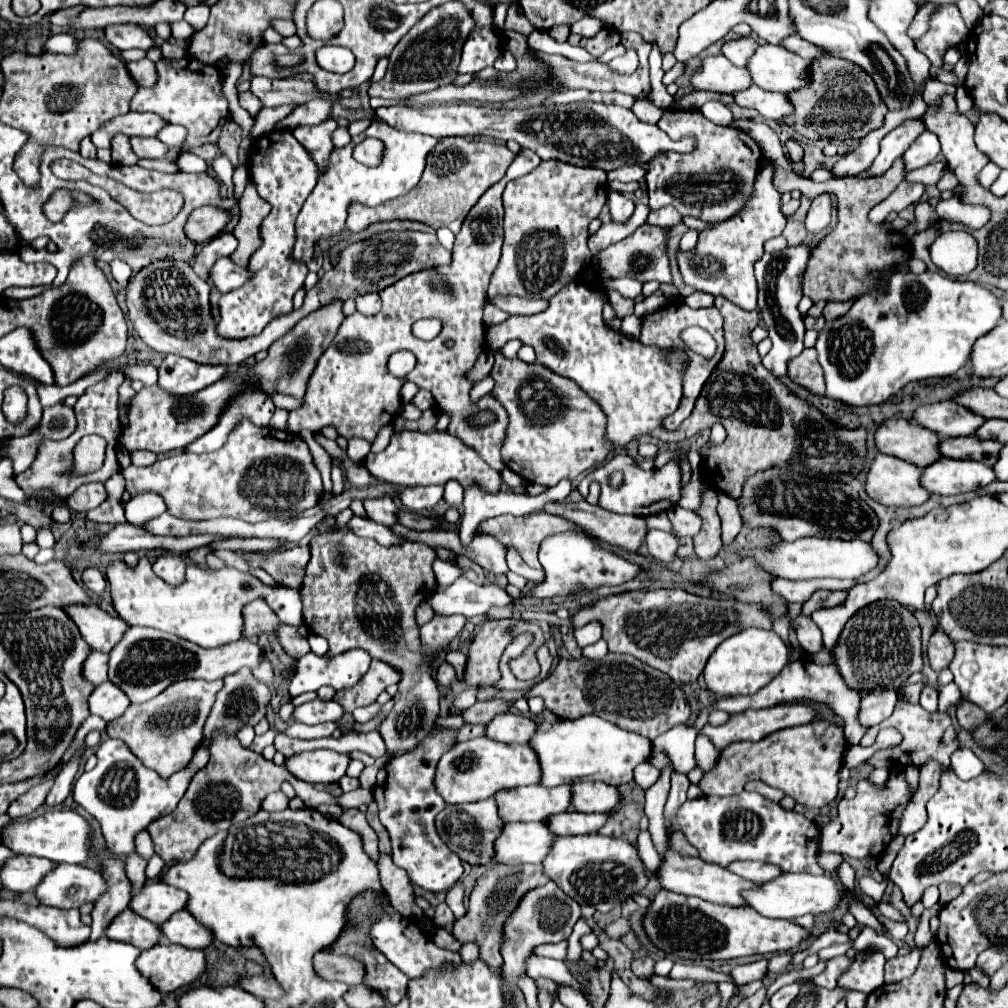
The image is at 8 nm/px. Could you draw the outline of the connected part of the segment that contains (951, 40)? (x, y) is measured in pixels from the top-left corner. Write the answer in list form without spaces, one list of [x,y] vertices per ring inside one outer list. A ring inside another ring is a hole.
[[[943,4],[939,6],[939,14],[933,16],[929,32],[921,36],[915,46],[931,60],[935,68],[943,68],[945,50],[955,44],[961,44],[967,34],[969,30],[959,14],[959,8],[955,4]]]

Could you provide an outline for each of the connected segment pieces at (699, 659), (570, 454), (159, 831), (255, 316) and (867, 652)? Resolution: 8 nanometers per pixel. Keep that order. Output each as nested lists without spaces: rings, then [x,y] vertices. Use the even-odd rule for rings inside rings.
[[[683,588],[637,590],[601,598],[591,608],[581,608],[573,616],[575,628],[597,620],[603,624],[603,638],[611,652],[633,654],[641,662],[661,670],[673,682],[689,684],[699,678],[707,658],[729,636],[743,628],[755,626],[769,630],[771,618],[757,604],[743,604],[739,600],[701,598]]]
[[[495,350],[493,396],[509,412],[507,438],[501,448],[507,468],[543,486],[555,486],[559,480],[575,480],[581,472],[601,464],[613,444],[605,438],[607,416],[573,380],[567,380],[539,362],[505,358]]]
[[[215,732],[212,736],[209,752],[211,752],[211,760],[207,762],[207,768],[201,768],[191,778],[191,784],[189,784],[185,796],[181,798],[179,806],[175,808],[175,812],[171,812],[167,816],[161,816],[159,820],[153,820],[149,824],[149,828],[147,828],[147,832],[151,834],[151,838],[155,842],[155,852],[165,860],[165,864],[169,864],[171,860],[175,860],[175,862],[187,862],[187,860],[191,860],[195,856],[195,852],[199,850],[199,846],[203,844],[203,840],[211,838],[219,830],[227,830],[229,824],[243,822],[243,820],[251,818],[255,812],[261,810],[263,798],[269,792],[278,791],[283,778],[289,780],[289,772],[287,772],[285,766],[277,766],[275,762],[267,762],[261,754],[257,754],[257,752],[253,752],[249,748],[245,750],[236,736],[227,736],[226,734]]]
[[[273,130],[261,136],[251,146],[249,158],[251,174],[255,178],[259,194],[273,206],[271,214],[263,220],[261,238],[263,246],[251,256],[249,268],[253,270],[251,284],[245,284],[219,300],[221,320],[217,332],[223,338],[247,338],[259,334],[273,318],[293,310],[293,294],[303,288],[307,266],[291,260],[291,250],[287,244],[295,244],[295,218],[317,184],[317,166],[309,152],[291,136],[289,130]]]
[[[879,600],[861,608],[845,624],[839,642],[835,644],[835,662],[843,680],[851,688],[875,690],[893,686],[899,690],[907,676],[923,668],[921,630],[917,618],[893,600]]]

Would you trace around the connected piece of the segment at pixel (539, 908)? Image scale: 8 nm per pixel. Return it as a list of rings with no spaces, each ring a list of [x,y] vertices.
[[[547,882],[541,888],[533,888],[523,896],[521,904],[517,904],[515,912],[509,914],[503,926],[503,944],[501,944],[501,956],[503,956],[503,984],[509,990],[509,996],[515,996],[517,990],[517,978],[525,974],[525,958],[531,954],[531,950],[545,942],[561,942],[567,940],[573,924],[581,918],[579,904],[569,898],[555,882]]]

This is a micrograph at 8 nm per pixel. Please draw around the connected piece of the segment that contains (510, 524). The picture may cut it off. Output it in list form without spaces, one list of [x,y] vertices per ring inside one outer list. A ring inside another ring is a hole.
[[[530,514],[527,516],[497,516],[489,518],[481,524],[479,532],[487,532],[497,536],[505,546],[515,546],[523,560],[535,569],[542,569],[538,560],[541,542],[555,534],[569,530],[573,524],[553,514]]]

